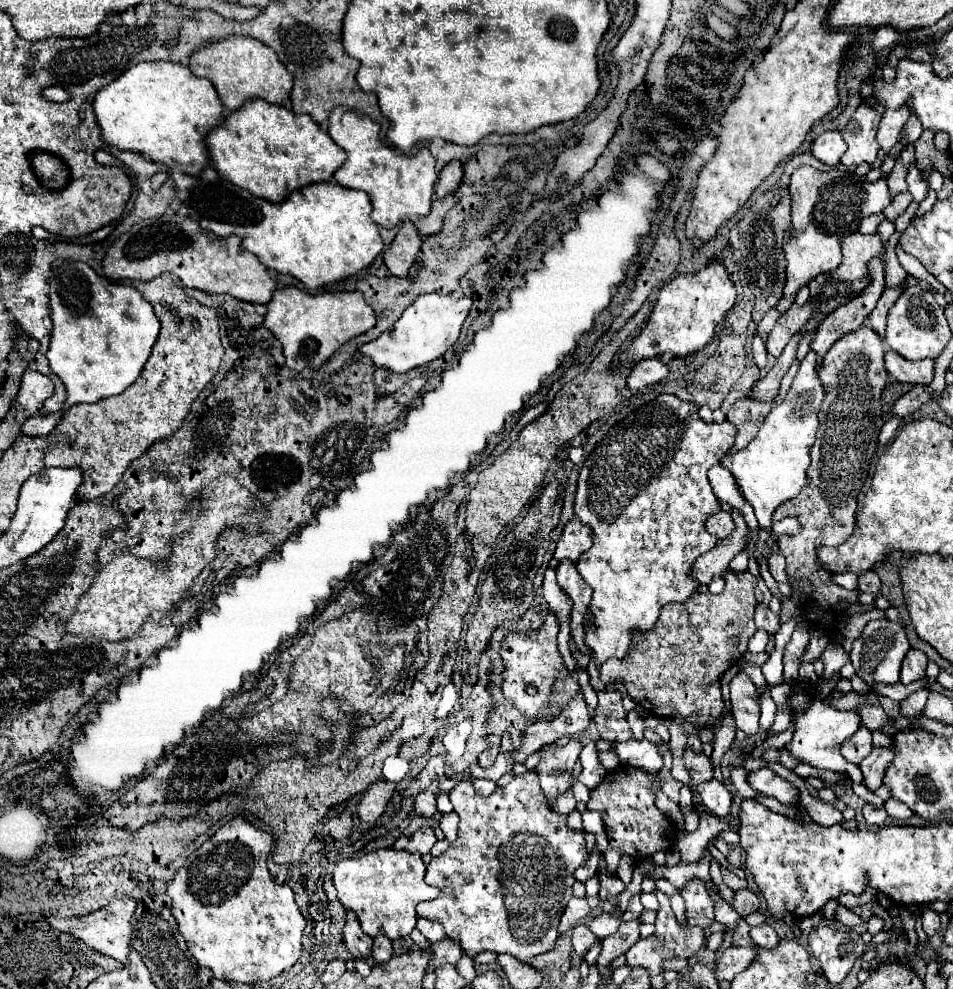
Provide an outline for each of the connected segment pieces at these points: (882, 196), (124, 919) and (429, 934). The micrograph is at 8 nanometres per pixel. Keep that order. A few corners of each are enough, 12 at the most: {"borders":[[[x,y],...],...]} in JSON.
{"borders":[[[800,166],[786,240],[790,308],[840,264],[842,236],[890,204],[886,178]],[[134,898],[72,918],[52,928],[126,964]],[[418,918],[416,926],[430,942],[444,940],[442,924]]]}

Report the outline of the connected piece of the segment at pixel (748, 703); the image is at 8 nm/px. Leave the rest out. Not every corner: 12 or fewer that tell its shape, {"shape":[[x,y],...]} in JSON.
{"shape":[[738,672],[730,680],[736,728],[760,732],[760,698],[754,682]]}

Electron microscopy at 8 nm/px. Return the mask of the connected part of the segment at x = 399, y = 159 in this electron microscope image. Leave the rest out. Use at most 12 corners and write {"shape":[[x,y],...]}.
{"shape":[[336,106],[328,134],[346,152],[340,186],[396,228],[428,216],[436,160],[396,154],[368,116]]}

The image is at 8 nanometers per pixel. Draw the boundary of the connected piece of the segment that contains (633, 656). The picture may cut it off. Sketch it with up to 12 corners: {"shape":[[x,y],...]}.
{"shape":[[758,576],[662,606],[628,656],[606,660],[646,712],[724,710],[720,676],[756,632]]}

